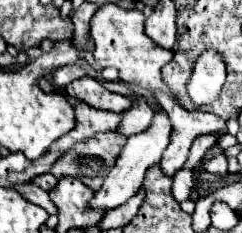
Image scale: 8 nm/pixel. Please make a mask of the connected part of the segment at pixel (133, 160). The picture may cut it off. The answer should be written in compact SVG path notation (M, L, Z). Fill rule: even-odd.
M158 112L150 124L148 130L140 132L140 134L134 134L128 138L128 142L124 144L122 152L120 152L120 158L116 162L116 166L110 170L110 174L106 176L102 188L98 192L94 192L94 198L90 200L90 208L96 208L96 210L112 210L112 208L118 208L122 206L126 200L130 200L134 196L134 192L138 192L138 188L142 186L142 180L144 180L144 172L146 168L154 166L160 162L162 158L162 152L166 150L166 146L170 144L170 120L164 112Z

